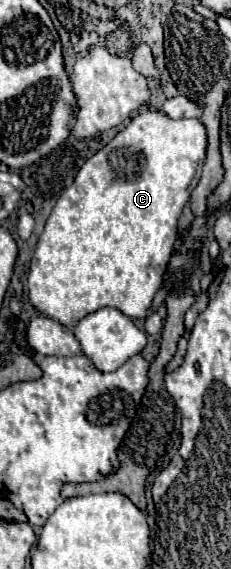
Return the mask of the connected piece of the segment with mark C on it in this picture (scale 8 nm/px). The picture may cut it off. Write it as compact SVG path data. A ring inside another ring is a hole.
M144 110L138 116L134 116L130 120L130 124L114 136L114 140L110 144L106 144L92 158L86 160L86 164L76 174L74 184L62 192L56 206L52 208L52 214L46 220L46 226L44 226L44 230L40 234L40 240L36 244L36 252L34 252L32 262L30 262L30 274L28 274L28 298L30 298L30 304L38 312L42 312L44 316L48 316L52 320L58 320L64 326L76 326L78 320L82 320L86 314L96 312L96 310L106 308L106 306L120 310L124 316L128 316L132 320L146 318L150 302L152 302L152 298L156 296L156 292L162 286L162 276L164 276L168 258L170 258L170 254L174 250L174 242L176 242L176 234L178 234L178 216L180 216L184 204L188 202L190 190L196 188L196 184L200 182L204 158L206 158L206 128L200 124L198 118L172 120L172 118L164 116L162 112L152 112L152 110Z

